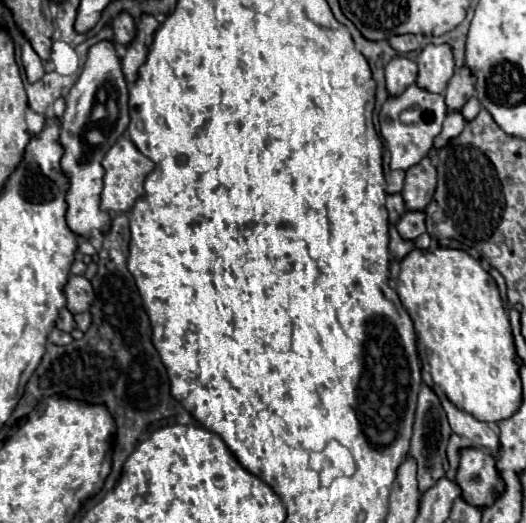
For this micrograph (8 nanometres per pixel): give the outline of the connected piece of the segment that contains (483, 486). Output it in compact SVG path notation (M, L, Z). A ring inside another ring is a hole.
M466 448L460 454L456 482L462 488L462 498L474 506L488 506L496 500L496 492L504 488L494 468L494 458L478 448Z

